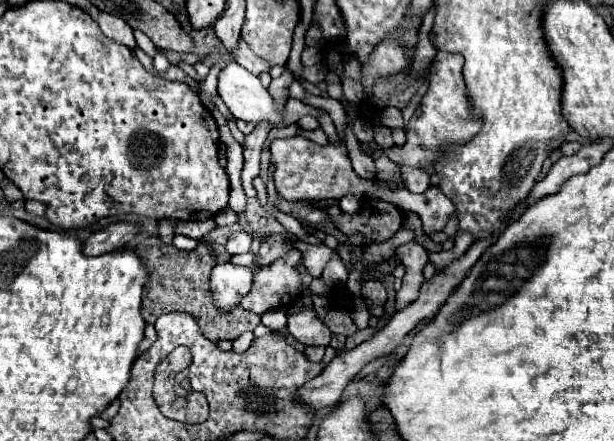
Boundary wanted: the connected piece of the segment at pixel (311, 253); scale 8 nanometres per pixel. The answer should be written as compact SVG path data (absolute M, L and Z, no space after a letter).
M295 242L295 248L299 248L303 254L305 254L305 266L307 270L319 278L321 276L321 270L327 266L327 262L335 256L335 250L327 248L327 246L311 246L307 242Z

